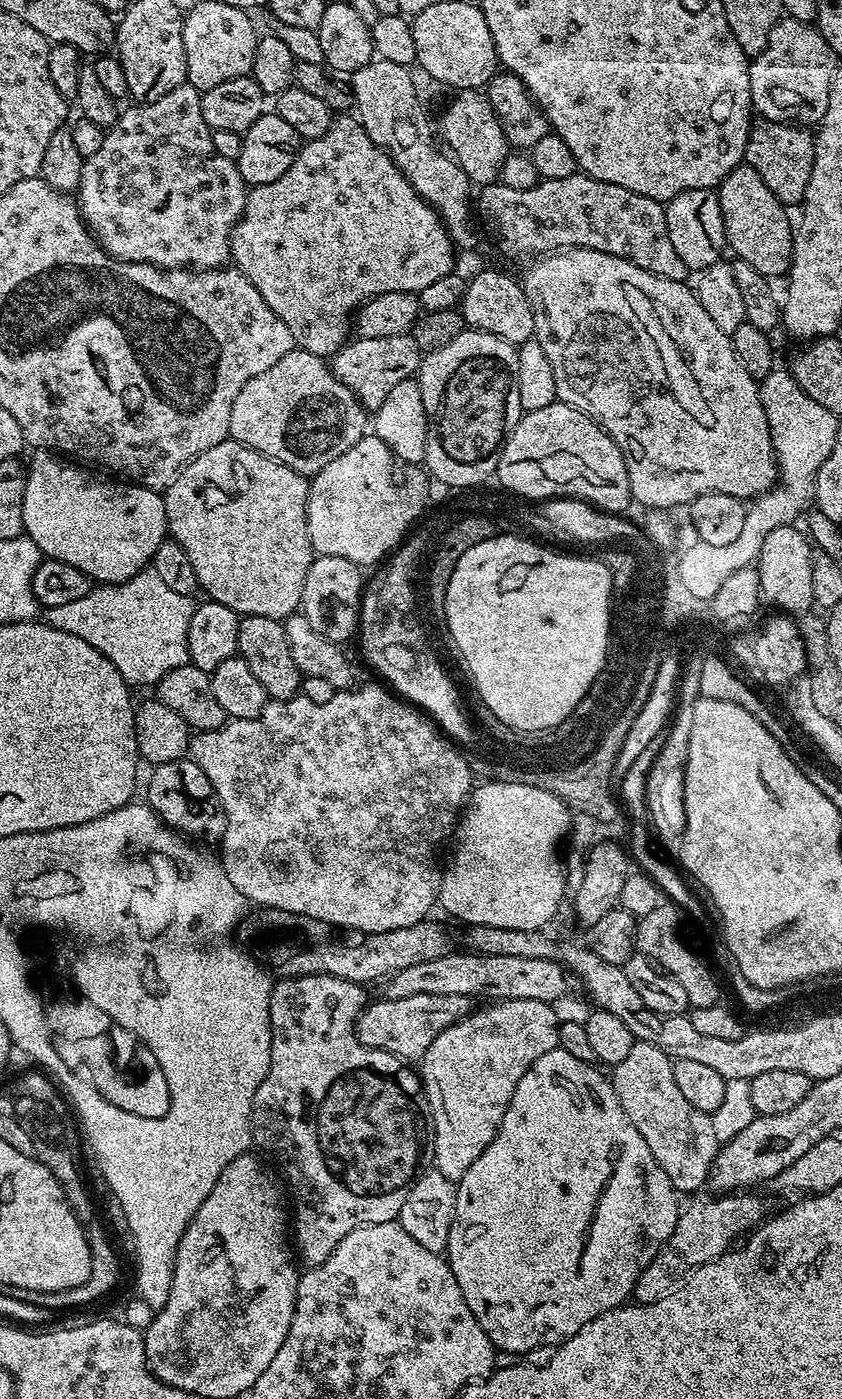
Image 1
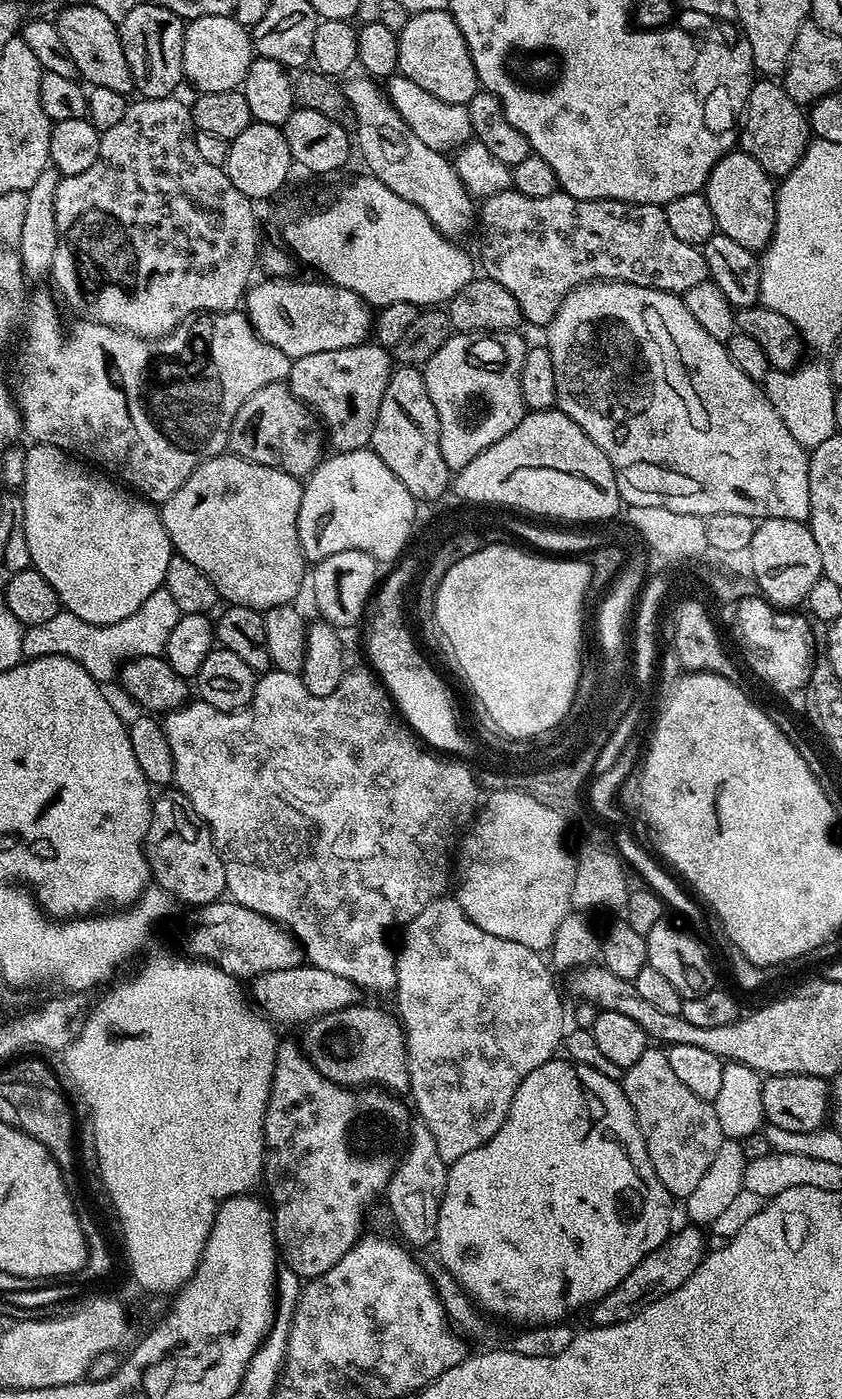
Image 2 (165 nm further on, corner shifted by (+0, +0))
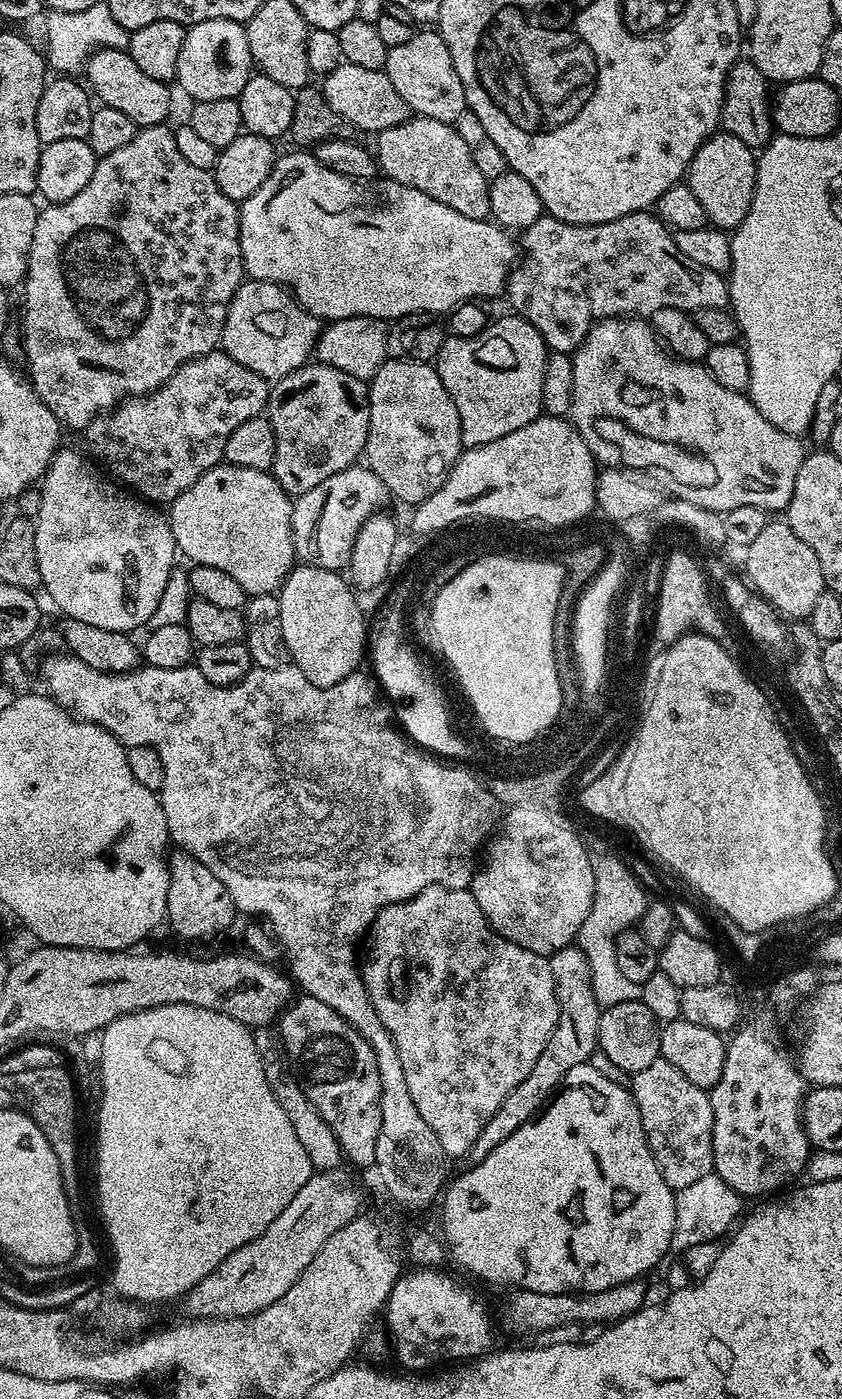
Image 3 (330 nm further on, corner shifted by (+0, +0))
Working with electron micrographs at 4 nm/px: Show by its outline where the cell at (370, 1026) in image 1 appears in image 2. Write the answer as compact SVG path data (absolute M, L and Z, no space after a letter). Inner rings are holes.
M364 1007L338 1010L313 1020L302 1039L303 1051L327 1080L344 1088L379 1086L393 1094L407 1093L410 1074L403 1026L391 1011Z

